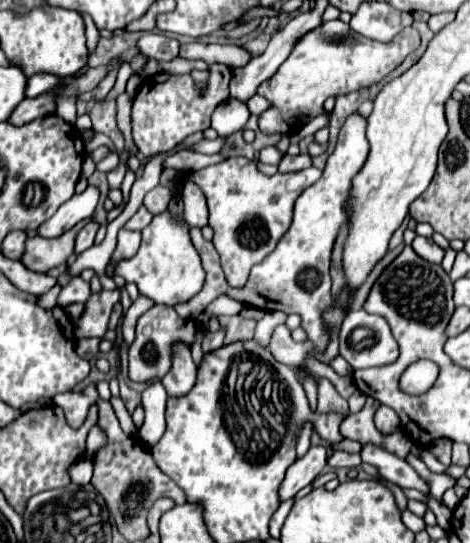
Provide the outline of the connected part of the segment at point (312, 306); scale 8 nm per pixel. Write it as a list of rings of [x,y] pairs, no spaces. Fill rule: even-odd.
[[[351,114],[347,118],[347,122],[343,124],[343,128],[339,132],[335,152],[329,156],[329,160],[325,164],[323,176],[297,198],[295,208],[293,208],[293,220],[291,220],[287,234],[283,234],[283,238],[275,246],[275,250],[263,262],[259,262],[251,268],[249,280],[247,280],[245,288],[241,288],[241,292],[233,292],[233,288],[227,286],[225,274],[221,270],[219,254],[217,254],[213,242],[203,240],[199,228],[189,230],[193,246],[197,248],[197,252],[203,260],[207,278],[197,296],[193,296],[187,304],[177,306],[179,316],[197,318],[205,310],[207,304],[211,304],[215,298],[225,294],[247,306],[255,306],[255,308],[263,308],[263,310],[283,310],[285,314],[299,314],[301,328],[307,332],[307,338],[315,344],[315,348],[323,350],[323,346],[327,344],[327,334],[325,334],[321,314],[327,306],[331,306],[331,278],[329,278],[331,250],[333,250],[333,242],[337,238],[339,228],[343,224],[347,224],[347,214],[345,214],[343,206],[345,206],[345,200],[351,190],[351,178],[361,170],[361,166],[365,164],[367,154],[369,154],[365,126],[367,126],[367,122],[359,114]]]

